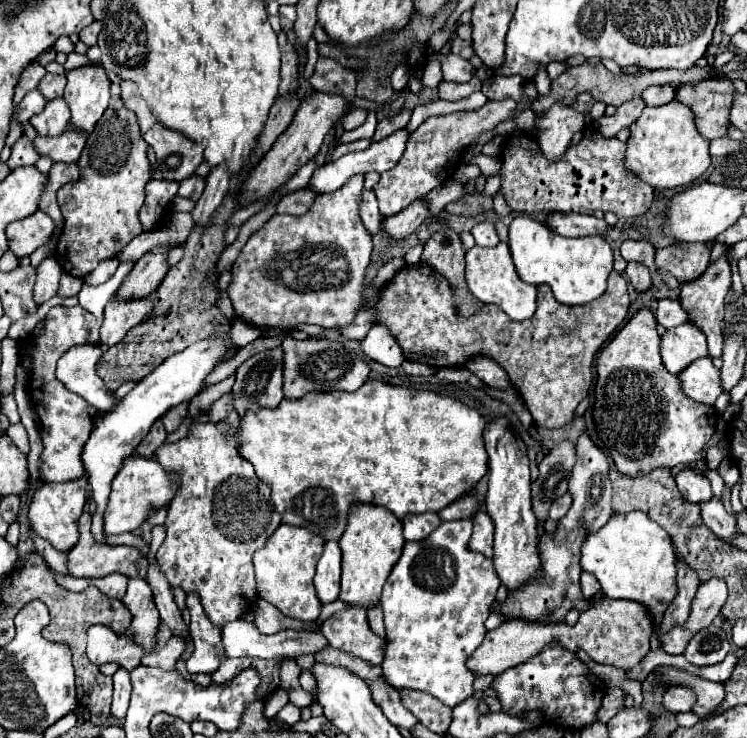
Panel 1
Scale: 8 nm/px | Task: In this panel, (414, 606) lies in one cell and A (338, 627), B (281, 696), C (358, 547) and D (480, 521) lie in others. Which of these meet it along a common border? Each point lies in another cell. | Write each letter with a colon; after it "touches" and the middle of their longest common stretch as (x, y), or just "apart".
A: touches (383, 652)
B: apart
C: touches (390, 572)
D: touches (471, 548)

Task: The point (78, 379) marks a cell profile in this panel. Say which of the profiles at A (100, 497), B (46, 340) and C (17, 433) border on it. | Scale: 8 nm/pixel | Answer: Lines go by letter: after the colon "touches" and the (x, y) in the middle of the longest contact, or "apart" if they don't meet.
A: touches (110, 409)
B: touches (64, 383)
C: apart

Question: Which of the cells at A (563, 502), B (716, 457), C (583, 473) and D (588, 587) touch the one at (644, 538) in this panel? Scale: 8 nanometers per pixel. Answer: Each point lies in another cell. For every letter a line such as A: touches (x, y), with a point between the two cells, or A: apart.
A: apart
B: apart
C: touches (585, 536)
D: touches (594, 576)

